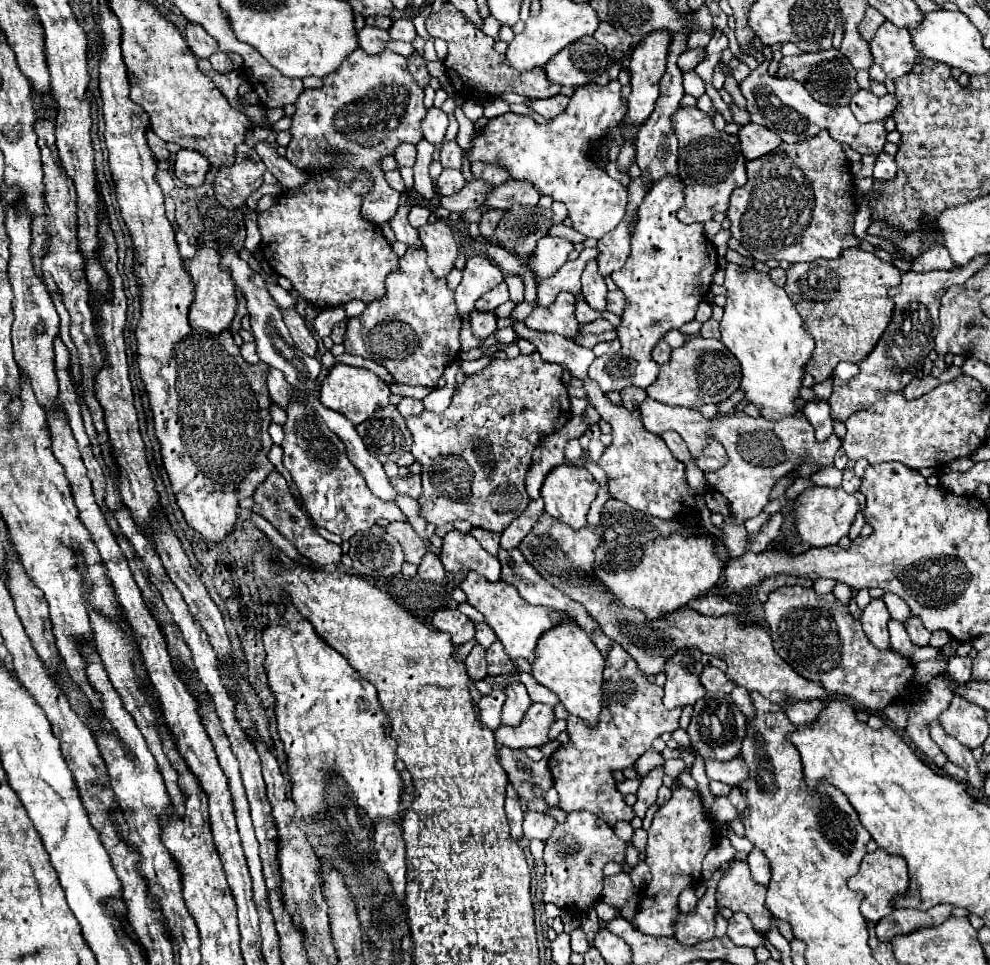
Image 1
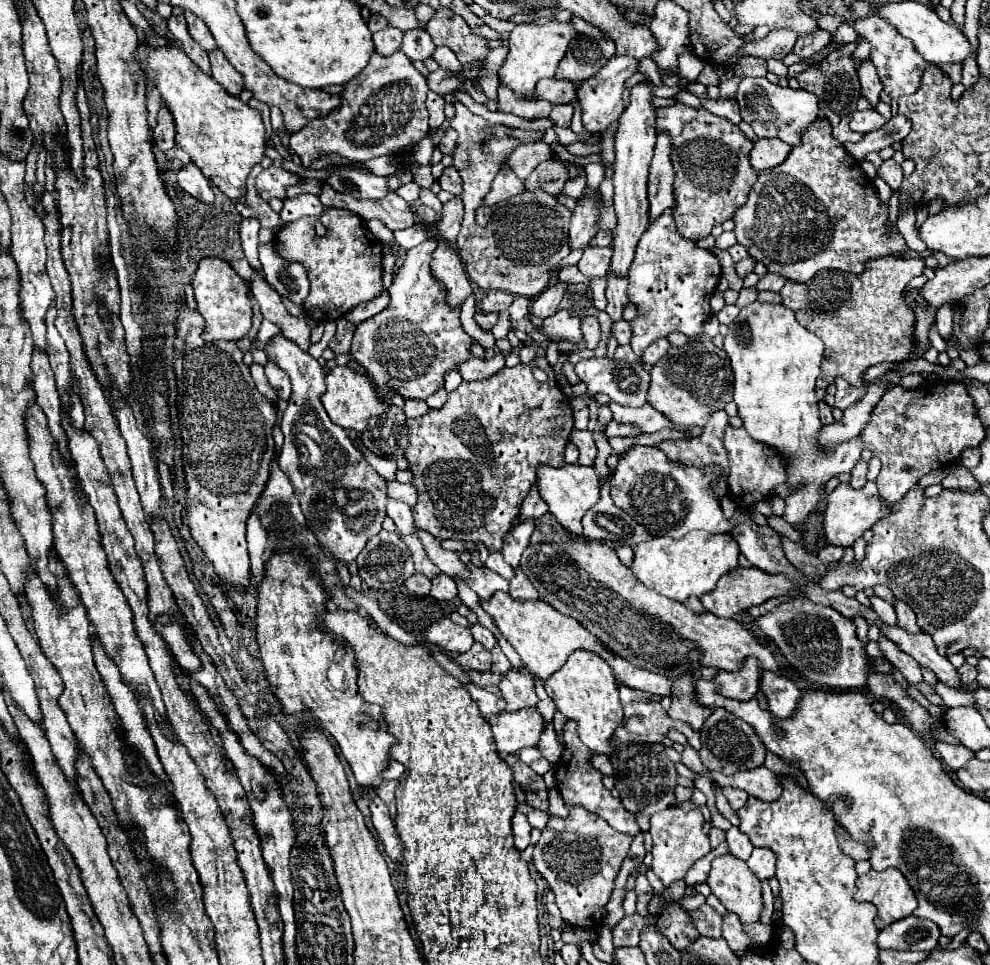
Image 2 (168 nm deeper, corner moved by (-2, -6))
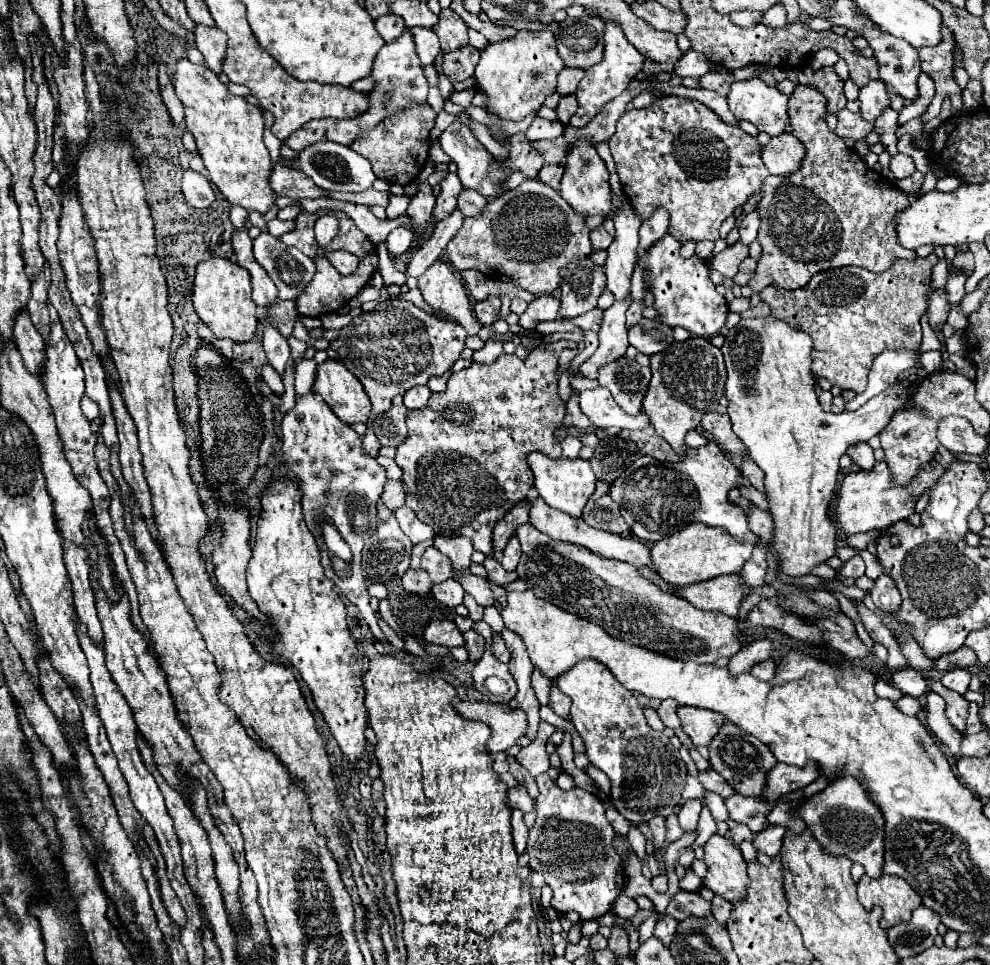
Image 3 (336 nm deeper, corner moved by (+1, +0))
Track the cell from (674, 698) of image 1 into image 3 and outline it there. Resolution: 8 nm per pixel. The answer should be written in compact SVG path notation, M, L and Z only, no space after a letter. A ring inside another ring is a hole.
M678 707L678 717L682 721L684 731L690 735L692 743L696 747L706 747L712 743L714 735L720 731L720 727L726 723L722 715L698 707Z

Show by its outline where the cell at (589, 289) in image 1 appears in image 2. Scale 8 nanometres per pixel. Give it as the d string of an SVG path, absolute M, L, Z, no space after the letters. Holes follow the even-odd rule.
M587 247L583 251L583 257L581 257L577 267L587 279L595 279L595 277L607 275L609 261L611 261L611 249L609 247Z

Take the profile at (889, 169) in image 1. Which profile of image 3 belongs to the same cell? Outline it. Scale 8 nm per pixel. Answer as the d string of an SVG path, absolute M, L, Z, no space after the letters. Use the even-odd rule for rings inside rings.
M898 153L896 157L892 157L890 169L892 169L892 173L894 173L896 179L904 179L904 177L908 177L908 175L912 175L916 171L916 165L914 165L912 157Z

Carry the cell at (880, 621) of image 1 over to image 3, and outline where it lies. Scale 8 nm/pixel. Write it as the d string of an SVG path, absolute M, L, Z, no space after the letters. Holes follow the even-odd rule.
M928 679L928 683L932 685L932 691L934 691L934 693L940 691L940 695L942 695L944 701L946 701L946 717L948 717L948 721L964 735L964 731L966 731L966 715L968 715L968 705L970 705L970 703L968 703L960 693L946 689L946 687L944 687L940 681L936 681L936 679Z

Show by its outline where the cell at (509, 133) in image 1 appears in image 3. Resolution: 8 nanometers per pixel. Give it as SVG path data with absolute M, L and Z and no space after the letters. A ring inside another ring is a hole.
M606 23L606 31L604 31L604 43L606 43L606 49L604 49L604 57L600 63L596 63L594 67L586 69L586 75L584 79L578 83L578 89L576 89L576 97L578 101L578 109L576 113L571 117L569 124L576 128L582 128L588 124L588 121L608 103L612 101L614 97L618 97L626 87L628 83L636 77L638 71L642 71L642 63L644 63L644 57L632 47L632 43L628 39L624 39L624 31L622 27L618 27L616 23Z

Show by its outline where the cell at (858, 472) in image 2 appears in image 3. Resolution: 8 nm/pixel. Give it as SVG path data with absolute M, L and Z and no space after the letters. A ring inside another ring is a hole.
M856 443L854 447L848 449L848 455L852 457L854 463L858 463L864 471L870 471L874 467L874 453L872 453L872 447L868 443Z

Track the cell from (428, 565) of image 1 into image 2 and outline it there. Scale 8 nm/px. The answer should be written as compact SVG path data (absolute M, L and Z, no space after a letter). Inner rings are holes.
M439 573L431 579L431 597L451 601L457 597L457 587L451 577L445 577L445 573Z

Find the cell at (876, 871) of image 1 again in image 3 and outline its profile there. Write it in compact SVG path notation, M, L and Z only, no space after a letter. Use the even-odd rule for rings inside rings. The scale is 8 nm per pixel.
M864 875L858 883L858 899L864 909L882 907L882 921L884 929L900 925L910 919L912 911L922 905L922 897L900 877L882 875L880 879L870 879Z

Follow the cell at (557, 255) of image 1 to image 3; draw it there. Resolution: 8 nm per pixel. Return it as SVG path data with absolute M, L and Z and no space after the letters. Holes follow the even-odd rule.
M578 139L576 145L572 147L570 155L566 157L564 167L566 167L566 171L560 181L560 195L568 201L568 205L576 213L582 213L586 217L608 215L610 207L612 207L612 191L610 191L610 183L608 183L610 173L606 169L606 163L598 155L594 143L590 143L588 139Z

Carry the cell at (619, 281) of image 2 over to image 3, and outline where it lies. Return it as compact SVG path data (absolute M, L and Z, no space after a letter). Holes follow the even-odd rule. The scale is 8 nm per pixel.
M622 299L622 301L614 301L614 305L604 311L604 323L598 331L600 345L594 351L594 355L580 367L584 377L598 379L598 367L626 355L630 343L628 343L628 327L624 313L628 307L630 307L630 299Z

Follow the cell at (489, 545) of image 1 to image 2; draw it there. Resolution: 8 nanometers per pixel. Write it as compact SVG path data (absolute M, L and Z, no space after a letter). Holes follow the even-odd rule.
M491 551L489 553L489 557L485 561L485 567L491 569L491 571L495 571L495 573L499 573L505 579L513 579L513 567L503 561L503 557L501 557L499 551Z

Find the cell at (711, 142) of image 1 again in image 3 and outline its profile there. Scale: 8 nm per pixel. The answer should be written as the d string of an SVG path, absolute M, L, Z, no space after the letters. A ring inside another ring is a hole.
M662 97L662 99L656 99L654 103L650 103L646 109L632 109L632 111L626 111L622 115L622 119L618 119L618 125L616 125L616 133L612 135L612 139L608 141L610 143L610 151L612 151L612 157L616 161L616 173L620 177L620 183L622 183L622 189L624 189L624 195L630 199L630 203L634 205L634 209L638 211L640 219L648 219L656 207L664 207L670 215L670 229L668 233L678 239L680 243L686 243L686 241L704 241L704 239L710 239L710 241L718 241L720 239L720 225L724 219L728 219L734 209L738 205L744 205L746 199L762 187L762 179L766 179L770 173L766 171L762 159L760 159L760 151L758 151L758 141L750 135L746 135L740 127L732 127L732 125L726 125L720 121L720 117L710 111L706 105L694 101L694 99L684 99L684 97Z

